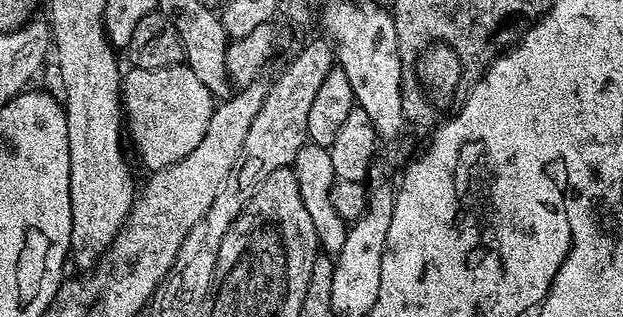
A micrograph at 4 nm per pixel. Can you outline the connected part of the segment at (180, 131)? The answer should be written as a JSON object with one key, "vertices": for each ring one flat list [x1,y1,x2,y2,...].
{"vertices":[[175,66,172,68,157,68,156,70,144,70,143,68,131,67,130,73,125,73,120,93,121,103,124,105,124,120,128,125,128,136,134,139,134,144,138,147,138,156,147,164,147,169,157,170,167,168,184,154,192,154,196,146,200,146,200,138,204,138,204,130,208,130,210,116,216,107,215,97,192,74,192,70,185,66]]}

